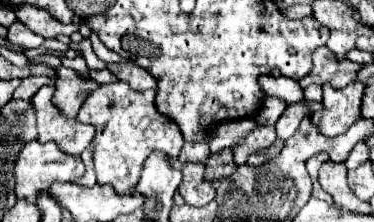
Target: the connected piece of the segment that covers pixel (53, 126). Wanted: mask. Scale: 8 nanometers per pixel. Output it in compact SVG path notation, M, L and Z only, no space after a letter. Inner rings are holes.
M41 86L31 98L37 112L37 140L55 142L65 154L81 156L81 152L93 142L95 130L89 124L63 118L61 112L51 104L53 90L55 86Z

